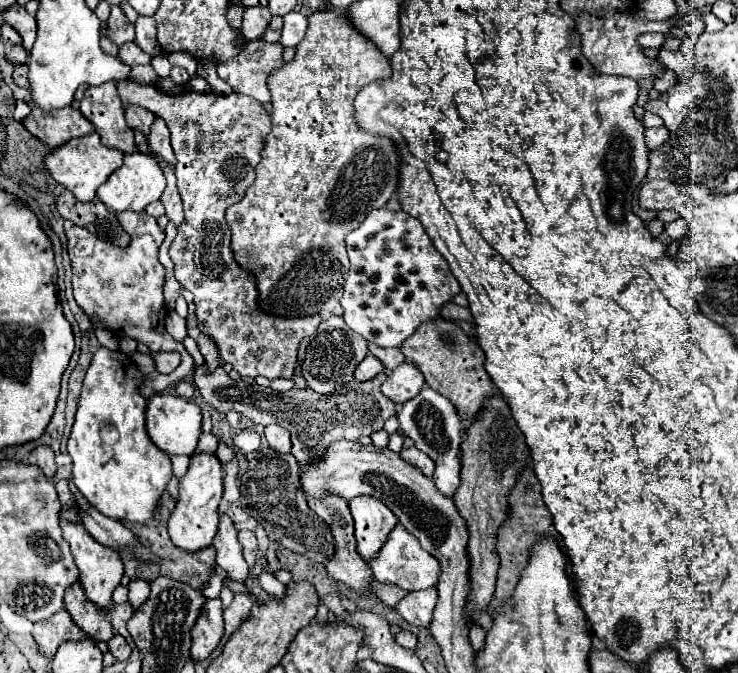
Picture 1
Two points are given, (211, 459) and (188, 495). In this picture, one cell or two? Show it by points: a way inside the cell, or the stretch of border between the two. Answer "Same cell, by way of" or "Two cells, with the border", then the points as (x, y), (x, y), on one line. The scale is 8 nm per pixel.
Same cell, by way of (195, 475)

